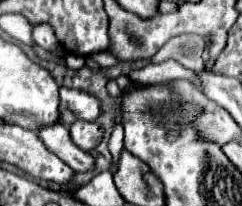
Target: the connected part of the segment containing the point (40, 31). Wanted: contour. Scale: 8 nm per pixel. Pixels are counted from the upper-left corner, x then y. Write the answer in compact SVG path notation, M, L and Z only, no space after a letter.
M34 24L32 36L34 36L34 42L38 46L42 46L44 50L50 50L50 48L60 46L58 40L56 40L56 36L54 36L54 30L48 24Z

